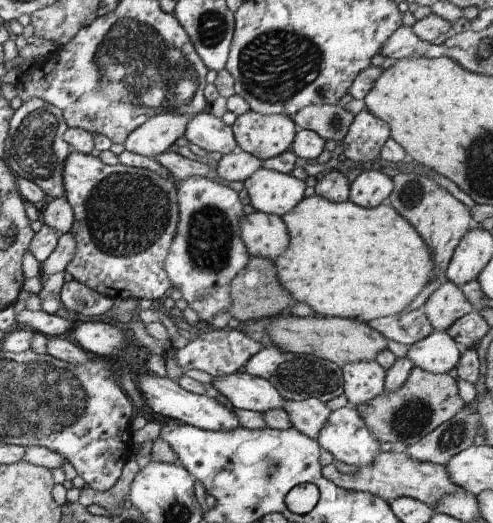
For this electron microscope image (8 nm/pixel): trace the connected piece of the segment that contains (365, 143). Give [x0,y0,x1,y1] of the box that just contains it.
[342,109,389,164]

